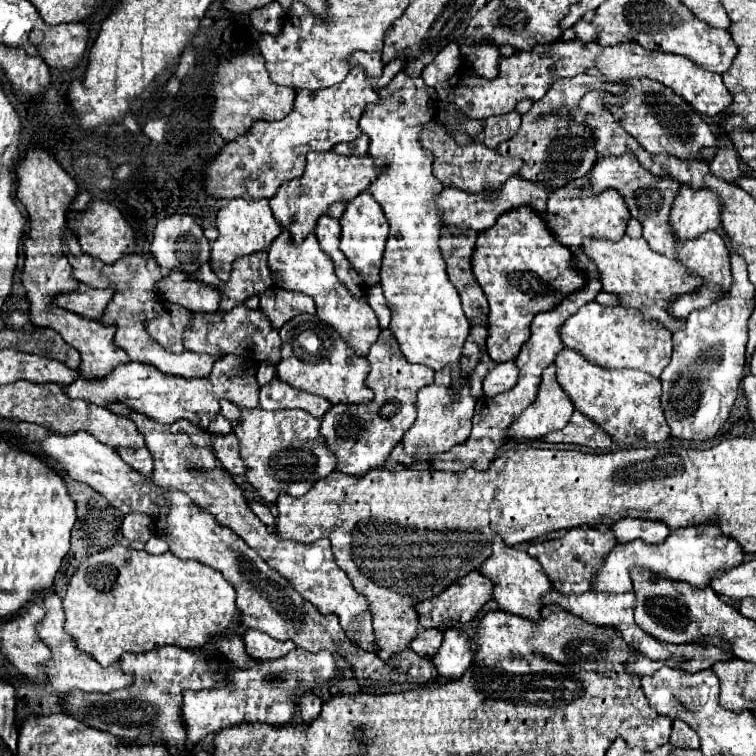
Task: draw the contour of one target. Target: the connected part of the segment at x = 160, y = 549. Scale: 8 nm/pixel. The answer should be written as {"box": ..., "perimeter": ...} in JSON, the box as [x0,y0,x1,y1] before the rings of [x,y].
{"box":[146,536,168,554],"perimeter":[[[152,536],[152,538],[146,542],[146,550],[148,550],[150,554],[164,554],[164,552],[168,552],[168,544],[166,544],[162,538]]]}

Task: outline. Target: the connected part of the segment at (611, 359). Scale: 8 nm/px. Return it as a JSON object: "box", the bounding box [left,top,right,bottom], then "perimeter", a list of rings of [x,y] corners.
{"box":[562,302,672,378],"perimeter":[[[598,302],[584,304],[562,326],[566,348],[576,350],[588,362],[602,368],[636,368],[660,378],[672,356],[672,332],[658,322],[644,320],[634,308],[606,308]]]}

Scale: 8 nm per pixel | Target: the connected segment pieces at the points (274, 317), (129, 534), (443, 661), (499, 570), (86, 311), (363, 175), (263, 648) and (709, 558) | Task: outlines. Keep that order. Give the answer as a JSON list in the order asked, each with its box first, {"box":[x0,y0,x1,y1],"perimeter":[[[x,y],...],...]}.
[{"box":[260,288,316,328],"perimeter":[[[268,288],[268,292],[260,296],[260,310],[270,318],[274,328],[284,326],[288,320],[292,320],[292,316],[300,312],[316,314],[316,306],[310,296],[280,288]]]},{"box":[122,514,152,540],"perimeter":[[[128,514],[124,516],[122,524],[122,534],[128,540],[148,540],[152,536],[152,518],[146,514]]]},{"box":[432,628,472,678],"perimeter":[[[448,628],[444,632],[444,642],[432,662],[438,668],[442,678],[460,678],[472,662],[472,640],[468,640],[468,632],[456,632],[456,628]]]},{"box":[480,540,552,620],"perimeter":[[[498,540],[494,542],[492,556],[482,564],[480,572],[494,582],[494,600],[500,604],[500,610],[522,618],[532,618],[532,620],[540,618],[540,610],[544,608],[542,596],[552,590],[550,578],[544,574],[540,562],[536,562],[526,552],[506,546],[504,542]]]},{"box":[54,284,112,320],"perimeter":[[[80,284],[72,292],[62,292],[54,298],[54,304],[58,308],[64,308],[68,312],[80,314],[90,320],[100,320],[104,308],[112,300],[112,290],[94,290],[86,284]]]},{"box":[270,154,384,222],"perimeter":[[[308,154],[306,172],[298,180],[284,182],[278,192],[270,198],[272,212],[294,212],[294,220],[298,222],[318,222],[322,214],[326,214],[332,202],[348,202],[364,192],[372,180],[384,168],[384,160],[374,160],[372,156],[340,156],[340,154]]]},{"box":[244,630,296,660],"perimeter":[[[248,630],[244,636],[244,642],[246,642],[246,652],[254,660],[274,660],[280,656],[286,656],[288,652],[292,652],[296,648],[296,644],[292,644],[290,640],[280,642],[260,630]]]},{"box":[592,520,744,594],"perimeter":[[[708,520],[698,526],[688,526],[674,530],[666,542],[662,544],[644,544],[640,540],[628,542],[628,544],[618,544],[610,556],[604,560],[602,568],[596,572],[592,590],[598,592],[610,592],[610,594],[622,594],[632,590],[632,580],[630,580],[630,568],[632,566],[642,566],[648,568],[650,572],[658,576],[666,576],[672,580],[688,582],[694,588],[706,588],[710,584],[710,576],[714,572],[732,568],[736,564],[742,564],[744,560],[744,550],[740,544],[728,536],[724,536],[718,528],[716,520]]]}]

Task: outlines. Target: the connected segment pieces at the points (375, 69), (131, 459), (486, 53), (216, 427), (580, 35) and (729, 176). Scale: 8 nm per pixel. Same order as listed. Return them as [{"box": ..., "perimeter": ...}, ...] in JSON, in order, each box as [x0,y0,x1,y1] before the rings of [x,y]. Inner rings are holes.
[{"box":[348,52,382,78],"perimeter":[[[354,52],[348,58],[350,66],[362,66],[368,78],[376,78],[382,72],[382,62],[380,62],[380,52]]]},{"box":[118,448,152,476],"perimeter":[[[118,448],[120,458],[132,466],[136,472],[148,476],[152,472],[152,456],[148,452],[148,448]]]},{"box":[460,42,498,78],"perimeter":[[[460,42],[462,54],[472,62],[474,70],[482,78],[496,78],[498,76],[498,48],[492,42],[480,42],[480,44],[466,44]]]},{"box":[200,416,230,434],"perimeter":[[[200,416],[204,428],[208,428],[210,434],[228,434],[230,432],[230,424],[224,416],[218,416],[216,420],[208,420],[208,416]]]},{"box":[574,20,596,42],"perimeter":[[[580,20],[580,22],[574,26],[574,30],[576,30],[576,38],[582,40],[582,42],[592,42],[592,40],[596,40],[596,30],[594,30],[594,26],[588,24],[588,22],[584,22],[584,20]]]},{"box":[710,148,742,182],"perimeter":[[[720,148],[716,158],[710,162],[710,170],[712,174],[716,174],[718,178],[724,178],[728,182],[734,182],[736,178],[740,178],[742,170],[740,170],[740,160],[734,148]]]}]

